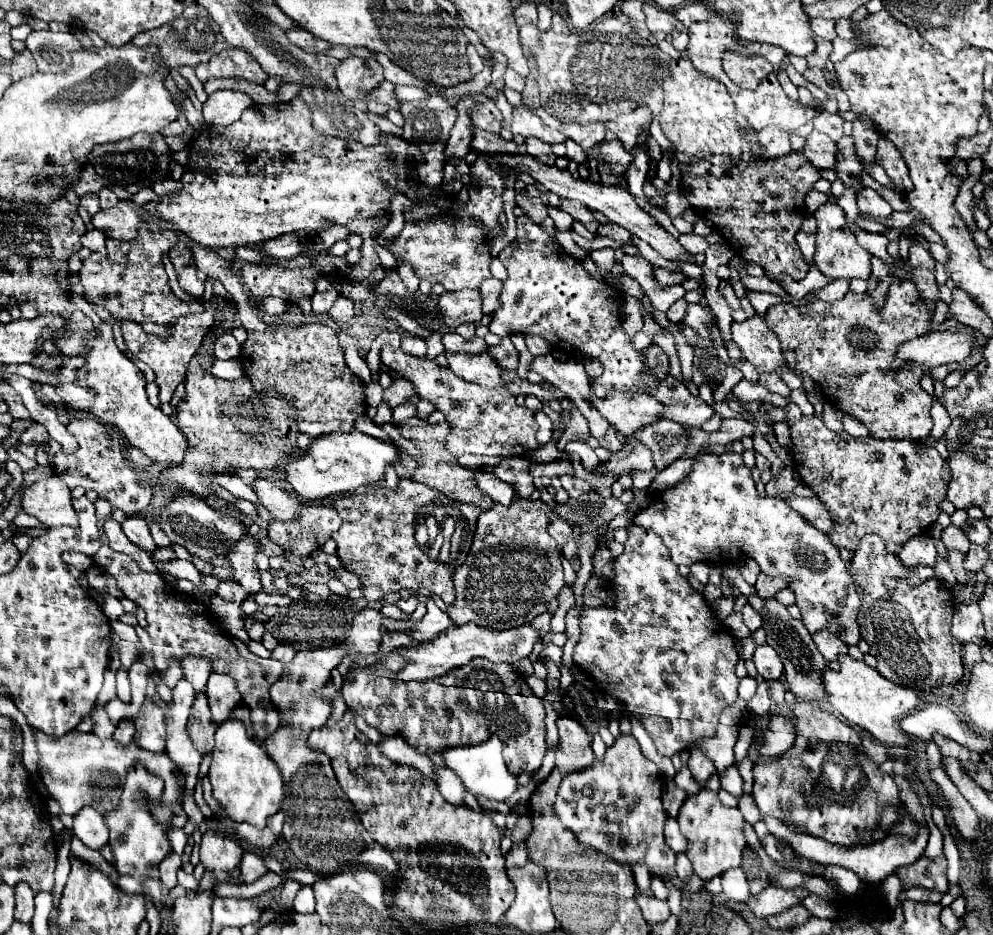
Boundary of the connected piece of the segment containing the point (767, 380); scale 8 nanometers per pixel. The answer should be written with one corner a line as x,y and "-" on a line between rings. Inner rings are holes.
775,372
773,374
767,374
767,376
761,376
759,378
759,384
765,386
767,390
771,390
771,392
777,392
777,394
785,396
785,398
789,398
789,394
791,394
791,390
787,388
787,384

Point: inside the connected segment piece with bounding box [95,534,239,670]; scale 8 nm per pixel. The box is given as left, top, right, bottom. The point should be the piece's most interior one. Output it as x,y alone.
178,627

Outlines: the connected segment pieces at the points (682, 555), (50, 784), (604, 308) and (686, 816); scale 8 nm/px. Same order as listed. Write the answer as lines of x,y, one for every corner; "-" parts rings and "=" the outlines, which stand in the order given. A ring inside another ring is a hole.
725,452
721,456
715,454
705,454
697,456
693,462
693,468
689,476
679,482
677,486
665,490
659,494
645,510
637,512
633,522
637,526
643,526
647,530
653,530
655,534
661,536
665,546
671,552
671,558
675,564
691,566
695,562
703,564
728,565
731,562
738,562
743,556
749,556
757,560
761,572
769,576
789,576
791,578
791,590
797,596
797,606
801,608
803,614
803,624
811,634
819,632
821,628
827,628
847,644
853,646
861,640
859,634
859,624
857,624
857,612
861,606
857,588
853,584
853,578
849,574
849,566
839,558
839,550
831,540
807,524
795,510
791,510
783,498
761,498
755,490
755,482
751,478
749,468
743,464
741,456
735,452
=
33,730
35,744
39,752
39,778
45,784
45,790
53,800
61,804
63,814
75,816
83,806
93,806
101,814
113,810
121,798
121,790
125,786
125,776
136,763
145,764
147,770
155,776
161,776
165,780
165,792
163,800
159,804
151,804
151,812
157,818
157,822
165,824
171,820
171,804
177,800
183,800
183,790
179,786
177,776
173,774
175,764
173,760
161,752
147,752
139,748
135,742
126,746
117,746
113,740
99,740
95,734
83,734
83,732
69,732
61,738
51,738
45,732
=
527,216
517,218
515,242
517,248
507,246
499,256
509,272
509,280
503,284
501,308
493,314
489,324
493,334
501,338
509,334
537,334
571,358
581,354
601,360
605,372
599,376
599,384
593,386
595,396
607,396
613,388
621,392
647,392
665,404
667,412
663,412
663,418
695,428
701,428
701,424
713,416
713,408
699,396
693,396
675,378
669,376
665,382
657,384
641,376
641,370
647,368
645,354
633,350
631,336
621,328
619,310
615,308
615,288
603,288
601,280
591,278
581,262
573,260
561,246
555,246
555,242
547,238
543,226
533,224
=
701,790
699,794
689,796
679,810
677,822
679,822
681,832
689,840
685,854
691,860
693,872
699,878
711,880
711,878
727,872
729,868
737,868
741,864
741,852
747,846
745,838
743,838
745,820
741,816
739,808
723,806
715,792

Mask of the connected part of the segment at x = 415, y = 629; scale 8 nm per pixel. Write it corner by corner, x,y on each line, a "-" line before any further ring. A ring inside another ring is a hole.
427,600
427,614
419,622
401,622
401,620
393,620
393,618
383,618
381,632
383,634
403,632
411,640
423,642
423,640
433,640
437,634
449,630
451,626
453,626
453,622
449,620
449,616
443,610
439,610
433,600

